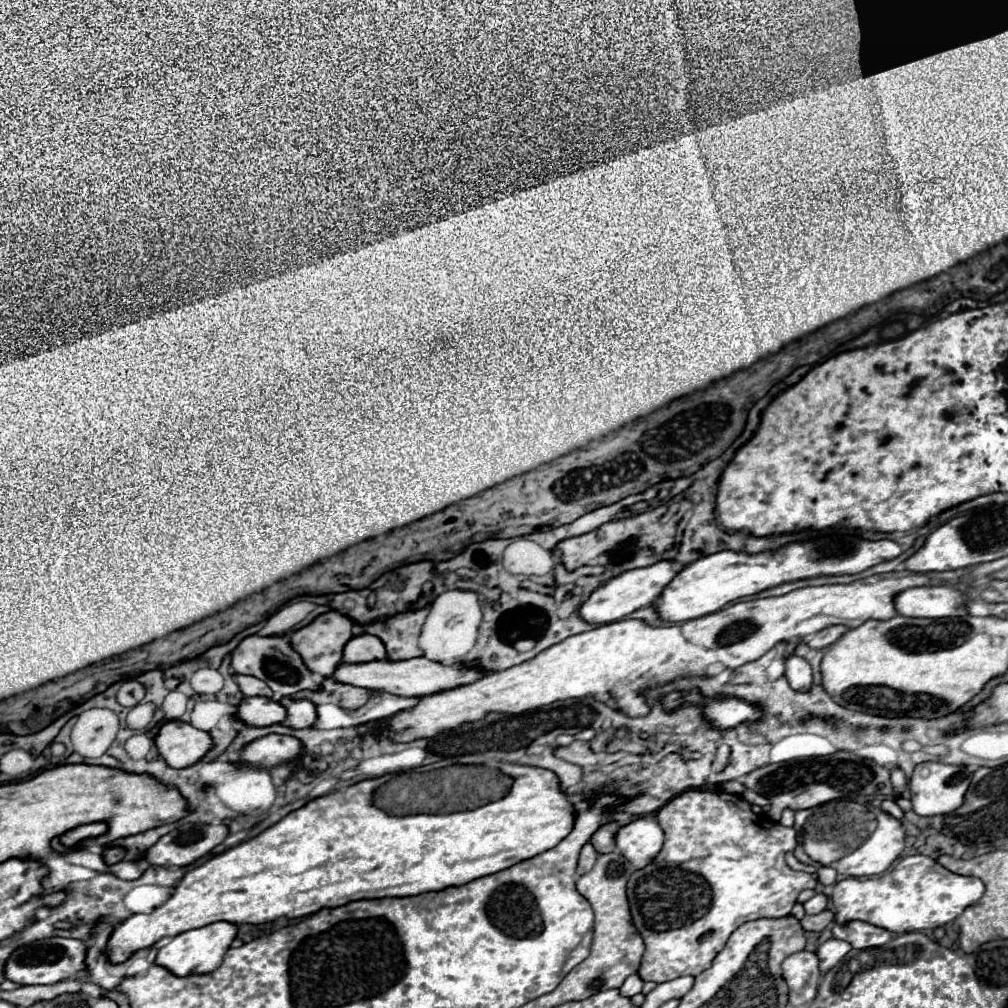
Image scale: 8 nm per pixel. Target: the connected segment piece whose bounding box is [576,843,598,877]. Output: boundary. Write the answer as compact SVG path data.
M586 843L586 845L582 847L582 851L580 851L580 861L578 861L578 869L576 869L576 875L580 877L580 875L588 873L588 871L594 867L596 859L598 859L598 853L594 851L594 847L592 847L590 843Z

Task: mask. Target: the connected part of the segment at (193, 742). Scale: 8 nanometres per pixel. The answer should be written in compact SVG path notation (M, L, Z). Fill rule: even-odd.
M166 721L154 737L154 745L170 767L182 769L200 761L212 749L212 739L190 723Z

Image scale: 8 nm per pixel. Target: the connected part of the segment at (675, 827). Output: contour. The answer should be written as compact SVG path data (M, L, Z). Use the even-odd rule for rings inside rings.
M688 789L664 805L656 819L666 833L658 857L630 875L628 901L634 925L646 943L638 975L642 981L664 983L682 975L700 975L724 949L732 931L754 919L780 919L790 915L802 889L814 889L816 877L792 871L784 859L796 847L796 831L766 815L756 815L740 795L726 791Z

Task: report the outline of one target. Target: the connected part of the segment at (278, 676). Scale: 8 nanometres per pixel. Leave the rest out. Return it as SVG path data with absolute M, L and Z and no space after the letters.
M250 635L240 641L240 645L232 651L232 663L230 663L234 673L242 675L252 675L278 693L278 695L296 695L302 689L320 689L316 681L312 681L312 673L308 667L302 663L300 655L290 647L288 637L260 637L260 635Z

